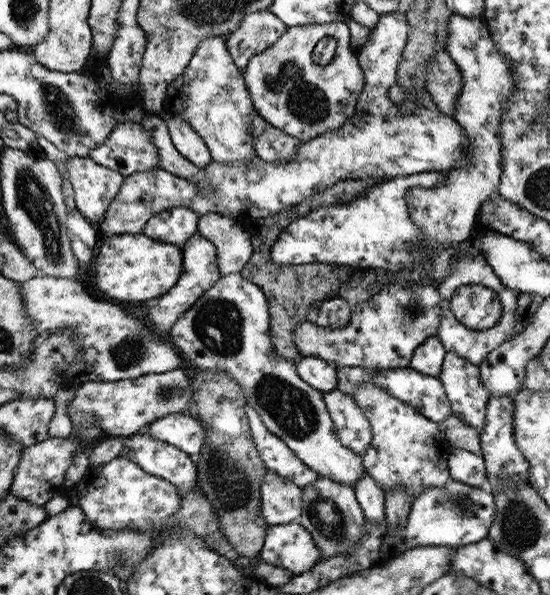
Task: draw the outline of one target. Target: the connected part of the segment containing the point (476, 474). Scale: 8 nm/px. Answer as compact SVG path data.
M459 449L453 455L446 456L450 479L479 488L486 479L486 467L483 456L471 453L466 449Z

